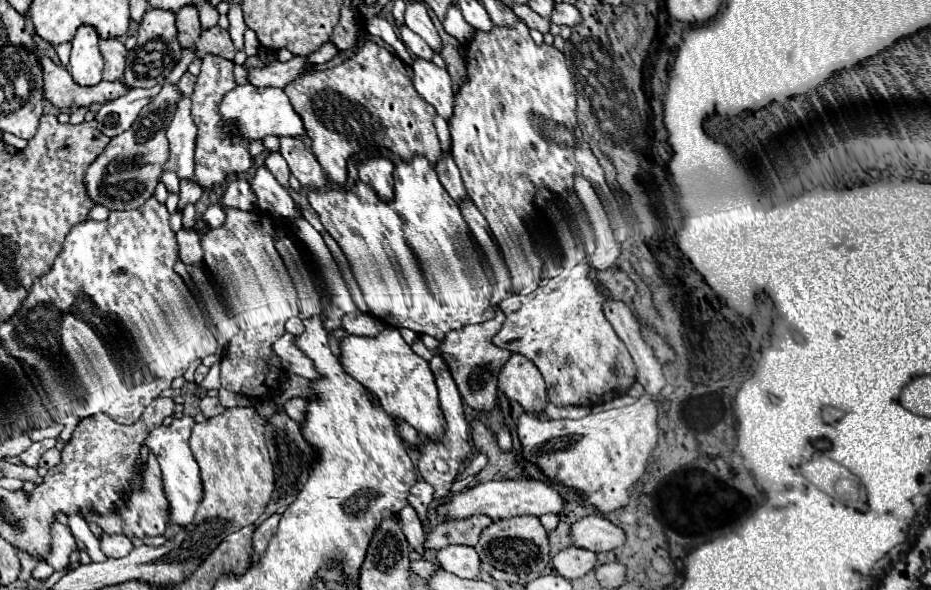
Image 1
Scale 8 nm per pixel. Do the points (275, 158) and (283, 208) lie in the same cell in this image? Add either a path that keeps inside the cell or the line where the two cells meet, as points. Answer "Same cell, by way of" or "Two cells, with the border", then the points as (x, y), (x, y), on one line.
Two cells, with the border (264, 166), (273, 174), (275, 180), (281, 186), (288, 189)

